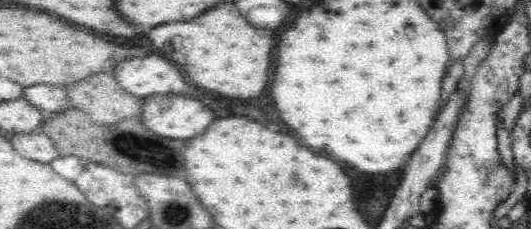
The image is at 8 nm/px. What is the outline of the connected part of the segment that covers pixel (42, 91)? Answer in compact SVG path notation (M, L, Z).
M41 84L41 86L27 86L22 88L22 98L33 108L40 110L43 115L52 115L63 112L65 108L71 107L66 98L66 92L51 84Z

